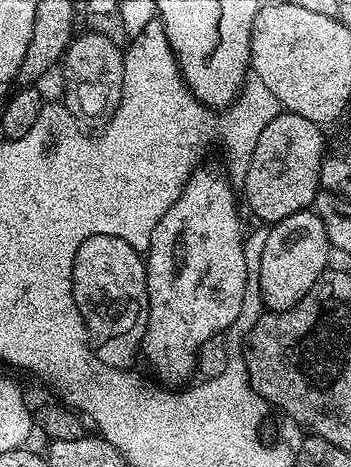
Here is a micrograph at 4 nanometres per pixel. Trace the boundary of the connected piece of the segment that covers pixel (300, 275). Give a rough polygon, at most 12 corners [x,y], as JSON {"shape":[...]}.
{"shape":[[317,212],[288,214],[260,261],[265,307],[296,306],[332,256]]}

